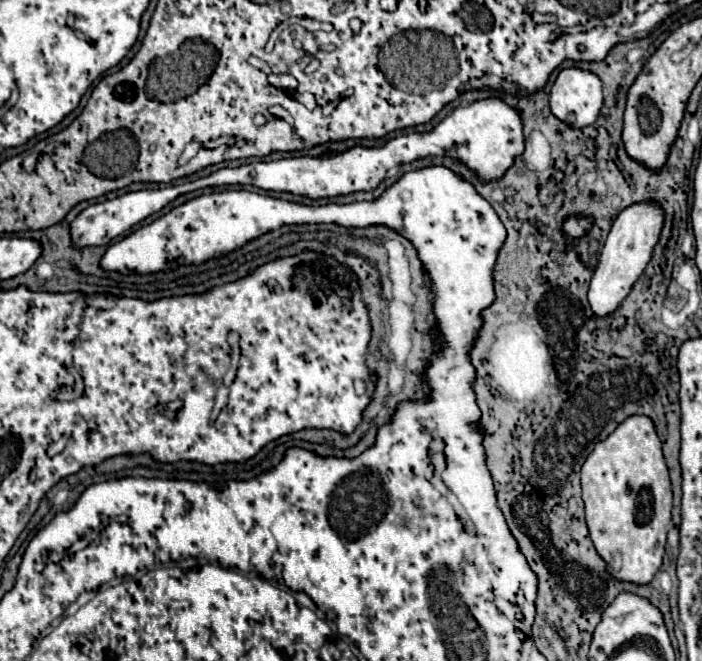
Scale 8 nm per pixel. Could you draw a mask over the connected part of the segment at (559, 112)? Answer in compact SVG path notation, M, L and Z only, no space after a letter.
M563 68L549 96L551 112L573 128L589 126L603 106L603 82L589 70Z

